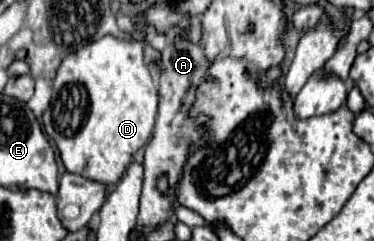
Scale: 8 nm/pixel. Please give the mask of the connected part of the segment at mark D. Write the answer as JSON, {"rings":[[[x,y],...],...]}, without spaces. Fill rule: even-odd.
{"rings":[[[105,35],[63,59],[53,81],[51,105],[43,113],[43,127],[55,141],[61,161],[69,173],[77,173],[105,185],[115,185],[123,177],[127,165],[133,161],[133,155],[151,139],[157,103],[159,87],[151,77],[151,69],[143,63],[143,45]]]}

